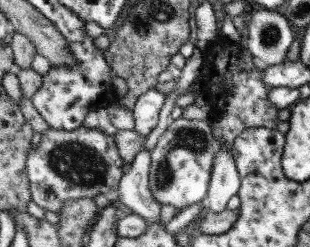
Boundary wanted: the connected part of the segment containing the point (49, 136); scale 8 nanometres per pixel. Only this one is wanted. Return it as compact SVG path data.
M83 126L72 131L45 130L35 146L30 144L25 160L31 200L41 209L56 214L69 200L114 195L125 169L113 136Z

